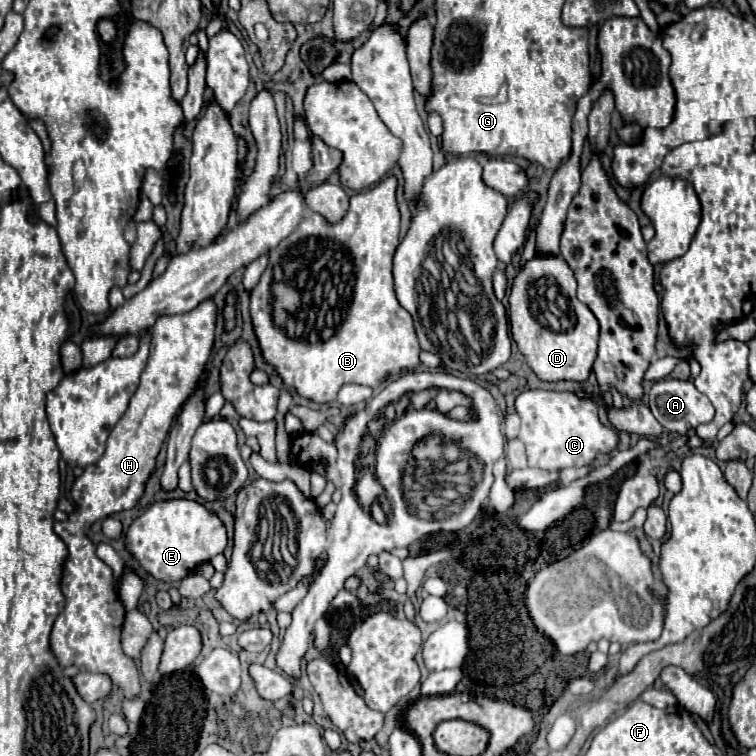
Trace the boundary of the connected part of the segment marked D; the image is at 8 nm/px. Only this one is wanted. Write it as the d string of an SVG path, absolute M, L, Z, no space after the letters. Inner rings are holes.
M534 256L522 272L518 272L512 292L510 292L510 326L512 326L512 338L518 344L518 350L526 356L528 366L534 370L534 374L540 380L548 382L558 382L558 380L576 380L584 382L590 376L592 364L596 360L596 350L598 350L598 320L590 312L590 308L582 302L576 300L576 278L570 266L564 262L560 256ZM540 278L554 278L554 282L562 282L562 296L568 300L568 306L573 310L576 320L570 330L564 332L554 332L550 328L544 328L536 322L536 318L530 314L530 304L528 304L528 294L526 290L530 288L532 282Z

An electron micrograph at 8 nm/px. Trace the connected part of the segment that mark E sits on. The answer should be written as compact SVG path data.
M166 500L152 504L126 532L126 546L136 562L158 580L178 582L198 564L222 554L226 548L226 528L218 516L198 500Z

